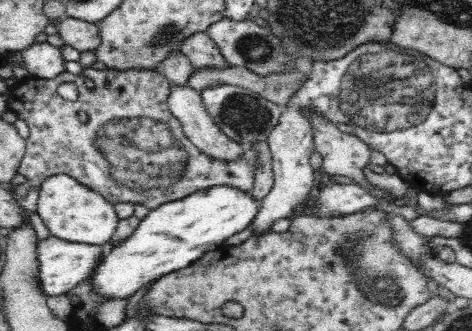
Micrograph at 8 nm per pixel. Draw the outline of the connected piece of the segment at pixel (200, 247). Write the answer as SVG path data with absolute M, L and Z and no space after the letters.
M213 185L152 209L138 228L113 249L108 248L89 279L94 289L111 300L125 299L145 283L183 269L205 253L225 244L232 235L250 227L261 200L232 185Z

